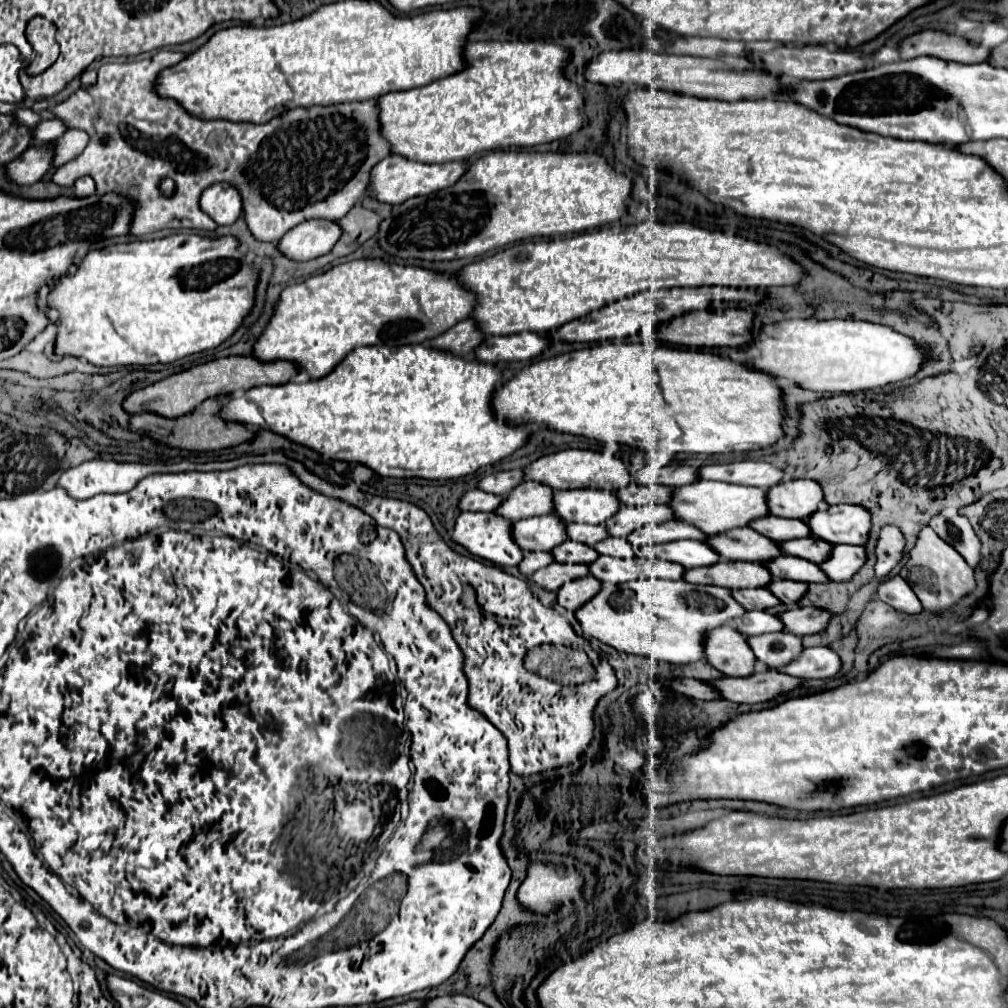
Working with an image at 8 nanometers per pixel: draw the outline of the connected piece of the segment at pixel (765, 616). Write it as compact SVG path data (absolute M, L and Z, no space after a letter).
M746 612L746 616L732 622L744 636L758 636L766 632L782 632L784 624L776 614L770 612Z

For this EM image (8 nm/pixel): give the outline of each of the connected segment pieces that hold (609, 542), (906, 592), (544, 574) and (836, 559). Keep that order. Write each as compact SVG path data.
M612 536L594 544L594 550L606 556L616 556L616 558L630 558L636 554L636 548L626 538L612 538Z
M894 576L886 582L882 582L880 588L878 588L878 598L882 602L890 604L892 608L906 612L906 614L922 612L922 604L918 602L918 596L910 588L910 584L900 576Z
M554 562L550 564L548 568L540 568L538 572L532 574L532 582L536 586L542 586L546 590L558 590L562 584L570 582L570 580L577 580L590 574L588 566L584 564L560 564L560 562Z
M834 546L830 560L822 562L820 568L830 576L834 582L850 580L862 566L866 564L866 548L864 546Z

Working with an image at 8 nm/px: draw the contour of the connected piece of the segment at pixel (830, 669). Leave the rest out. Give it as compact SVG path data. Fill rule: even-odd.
M818 646L818 648L806 648L806 652L802 652L802 656L794 660L794 664L778 668L778 672L810 680L810 678L832 678L834 674L840 672L840 668L842 660L838 652L834 652L828 646Z

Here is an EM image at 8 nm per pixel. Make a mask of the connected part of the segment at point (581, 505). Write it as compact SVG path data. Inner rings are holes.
M576 488L576 490L558 490L554 494L556 514L562 520L570 522L586 522L586 524L604 524L610 520L620 508L622 502L610 490L596 488Z

